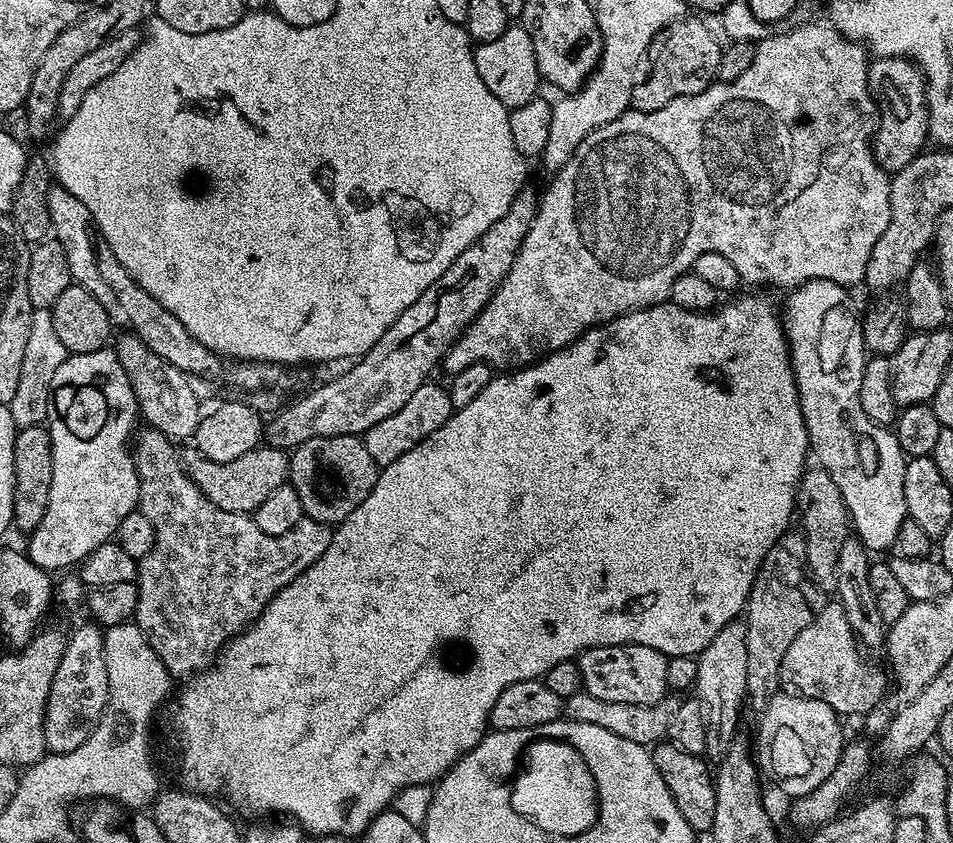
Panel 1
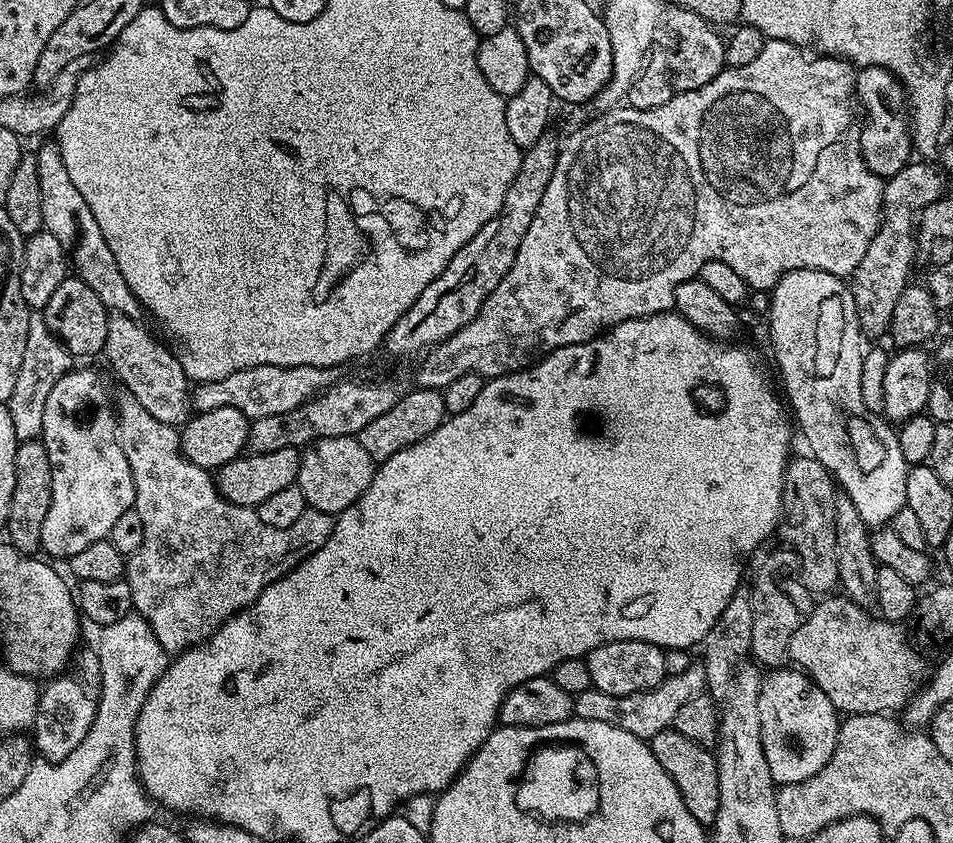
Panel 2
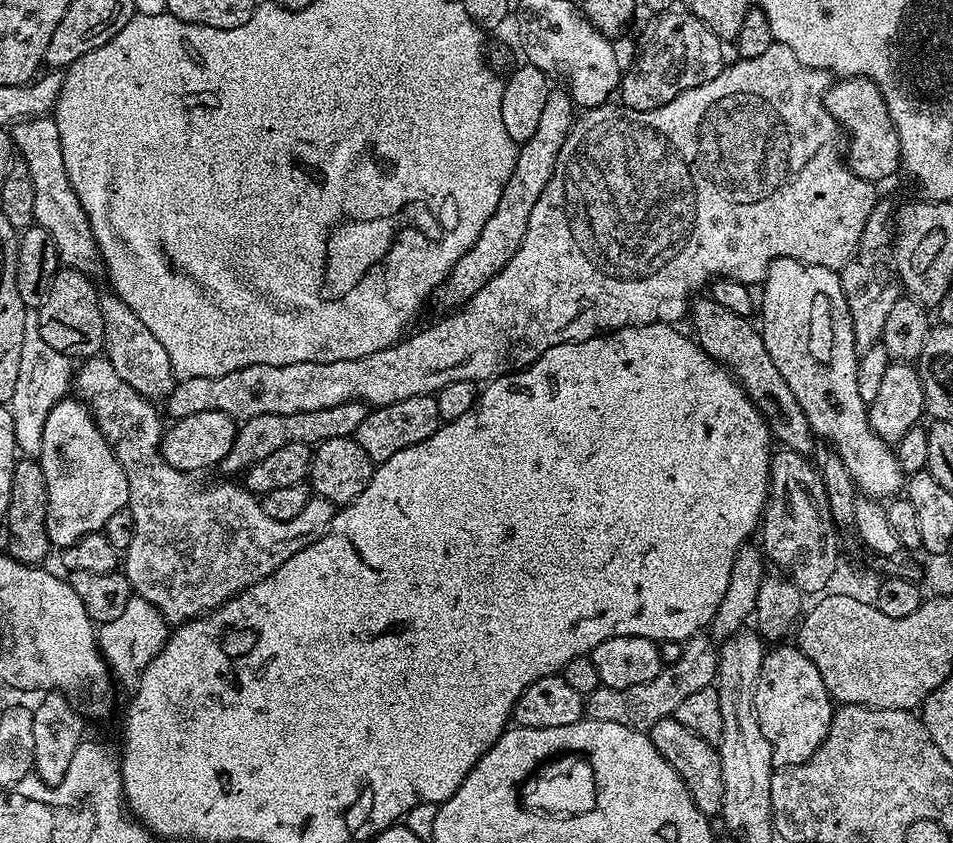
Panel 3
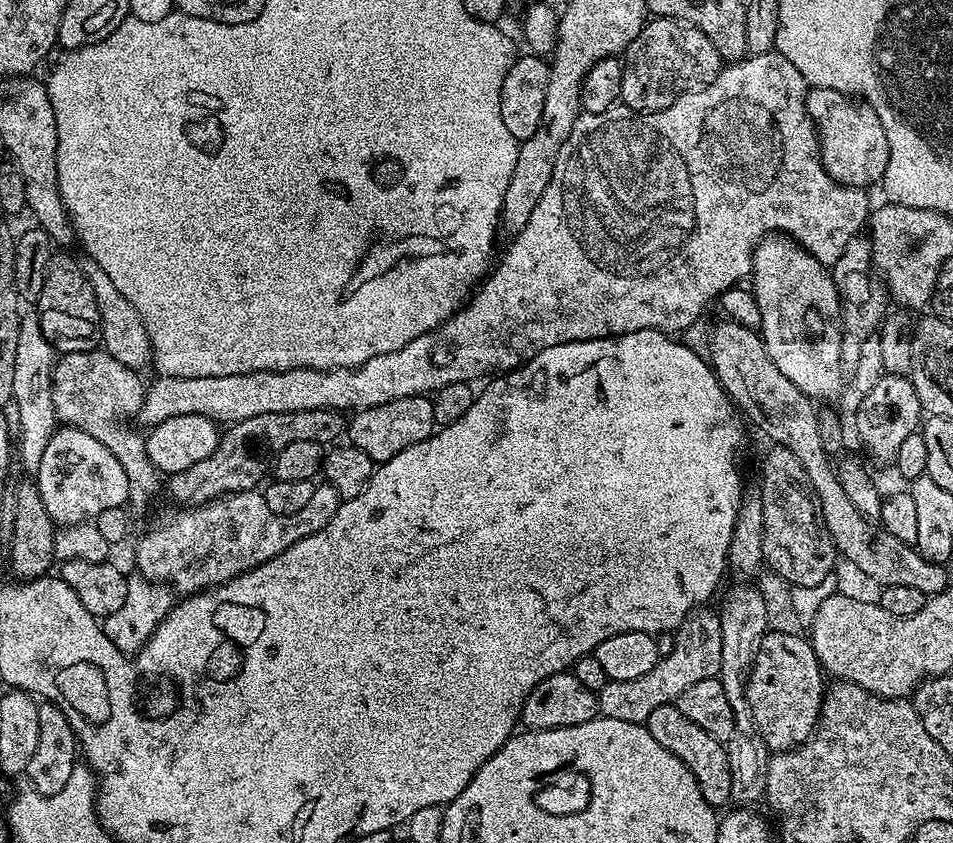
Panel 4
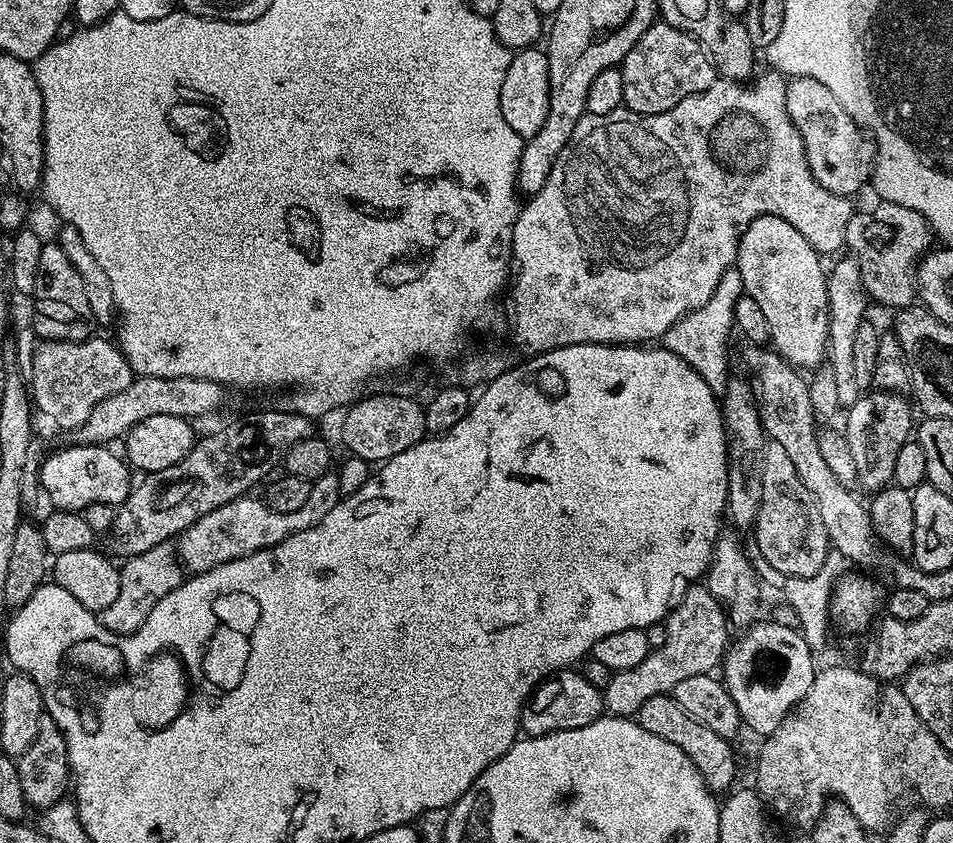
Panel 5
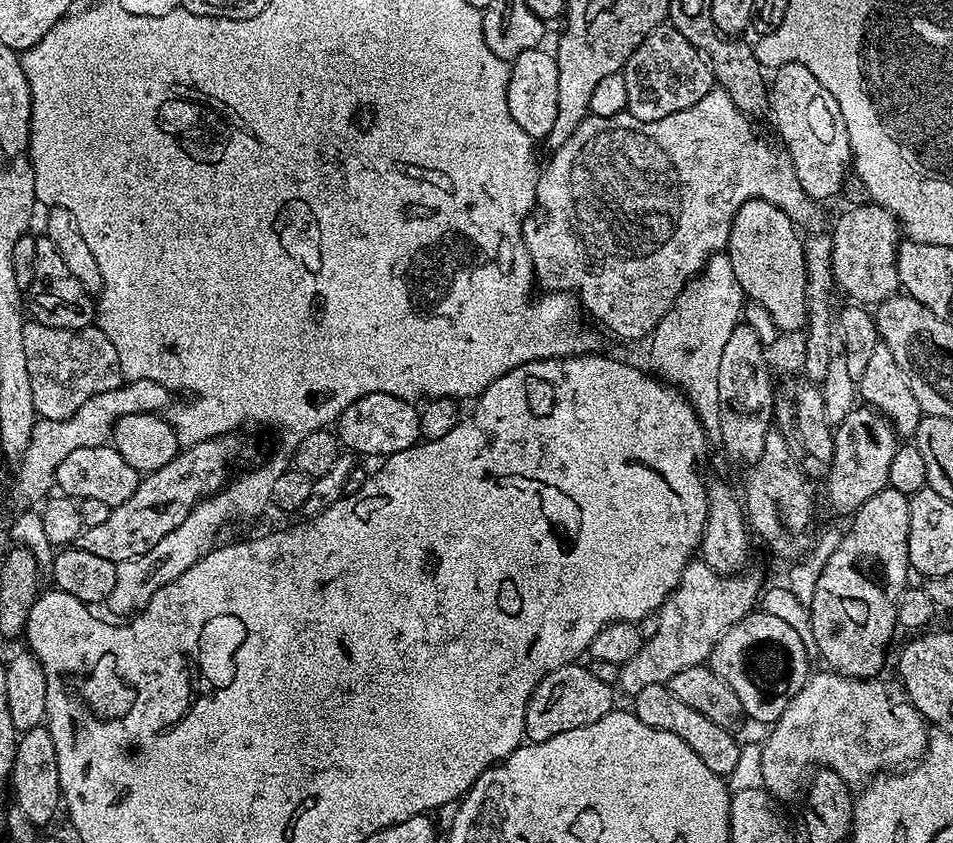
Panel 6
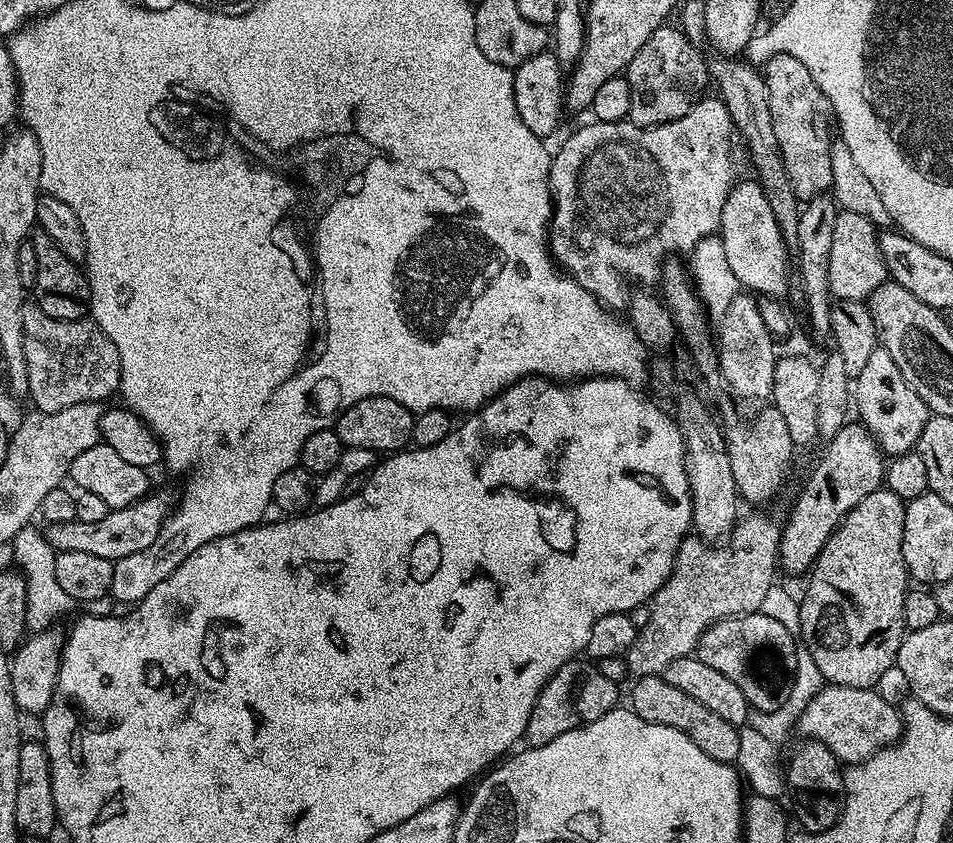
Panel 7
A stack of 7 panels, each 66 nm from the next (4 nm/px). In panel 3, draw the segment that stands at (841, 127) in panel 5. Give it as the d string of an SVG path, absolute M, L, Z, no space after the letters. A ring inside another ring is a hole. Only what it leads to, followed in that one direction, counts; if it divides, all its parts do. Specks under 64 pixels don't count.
M863 78L857 79L855 84L857 96L845 102L842 115L842 128L848 135L846 163L850 171L858 174L858 178L879 182L894 175L901 167L898 134L878 86Z

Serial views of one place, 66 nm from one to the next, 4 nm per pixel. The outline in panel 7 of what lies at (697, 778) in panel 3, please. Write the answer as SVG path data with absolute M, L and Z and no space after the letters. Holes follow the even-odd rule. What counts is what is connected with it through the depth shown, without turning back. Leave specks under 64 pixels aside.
M663 675L642 676L635 683L636 685L632 688L630 710L638 714L638 718L662 726L674 726L676 730L682 730L682 734L689 736L694 744L706 754L710 754L716 760L721 760L723 764L735 765L738 758L740 734L740 728L737 725L718 718L714 710L702 706L702 702L698 702L695 698L690 698L690 694L685 694L682 690L677 690L675 686L670 686L670 682L666 682Z

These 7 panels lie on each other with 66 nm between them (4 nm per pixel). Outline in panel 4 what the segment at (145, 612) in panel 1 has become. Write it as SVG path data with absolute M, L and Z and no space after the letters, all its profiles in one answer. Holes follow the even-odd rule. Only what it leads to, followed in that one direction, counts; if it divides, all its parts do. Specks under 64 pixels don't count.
M89 350L86 352L64 352L57 359L52 372L53 410L56 412L57 421L65 425L80 428L86 434L98 438L118 458L122 470L126 470L128 483L128 504L133 509L144 508L159 492L162 492L162 474L150 462L150 454L146 454L146 442L139 427L131 428L128 419L135 417L140 411L146 384L140 381L141 373L135 368L127 368L122 362L110 355L105 350ZM327 486L317 487L314 498L298 510L298 514L279 516L271 512L259 491L231 492L228 496L220 496L217 500L211 500L205 504L184 506L180 512L172 512L165 520L160 520L140 541L136 544L136 564L144 576L153 576L156 580L169 580L180 594L195 594L204 591L224 581L240 576L264 564L270 558L274 558L294 542L302 538L312 536L315 532L322 532L326 522L336 512L338 497L333 488Z

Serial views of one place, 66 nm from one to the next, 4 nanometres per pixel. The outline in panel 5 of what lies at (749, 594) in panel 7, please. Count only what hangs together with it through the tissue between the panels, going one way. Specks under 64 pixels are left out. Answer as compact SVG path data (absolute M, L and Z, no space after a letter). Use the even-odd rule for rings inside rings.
M689 587L663 623L666 626L666 640L663 645L651 649L647 658L638 662L634 670L613 672L610 686L602 690L605 709L611 715L635 717L646 698L671 693L672 688L685 678L694 678L694 674L712 674L721 667L730 643L730 635L726 632L730 625L723 604L711 596L707 587Z

